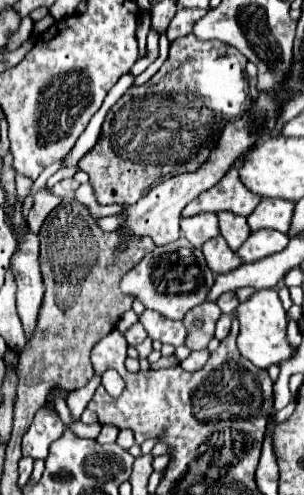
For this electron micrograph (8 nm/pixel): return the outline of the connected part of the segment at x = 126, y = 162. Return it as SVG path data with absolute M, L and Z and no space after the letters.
M190 36L190 42L186 42L186 50L188 48L192 50L190 56L186 52L180 68L168 74L158 86L144 84L140 88L128 88L128 92L114 104L104 120L102 142L80 160L80 168L90 176L98 204L136 204L160 178L196 172L208 160L226 122L246 112L248 92L244 68L248 60L244 54L226 42L202 42L194 36Z

